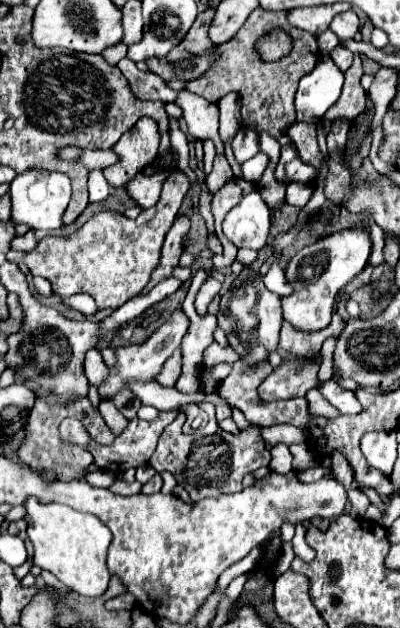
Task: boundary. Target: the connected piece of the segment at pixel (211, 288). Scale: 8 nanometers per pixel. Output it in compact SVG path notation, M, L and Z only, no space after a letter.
M206 278L206 282L200 286L200 290L198 290L198 296L196 296L196 310L200 312L200 314L204 314L206 312L206 308L208 308L208 304L210 304L210 300L220 292L220 288L222 288L222 284L220 282L216 282L214 278Z

